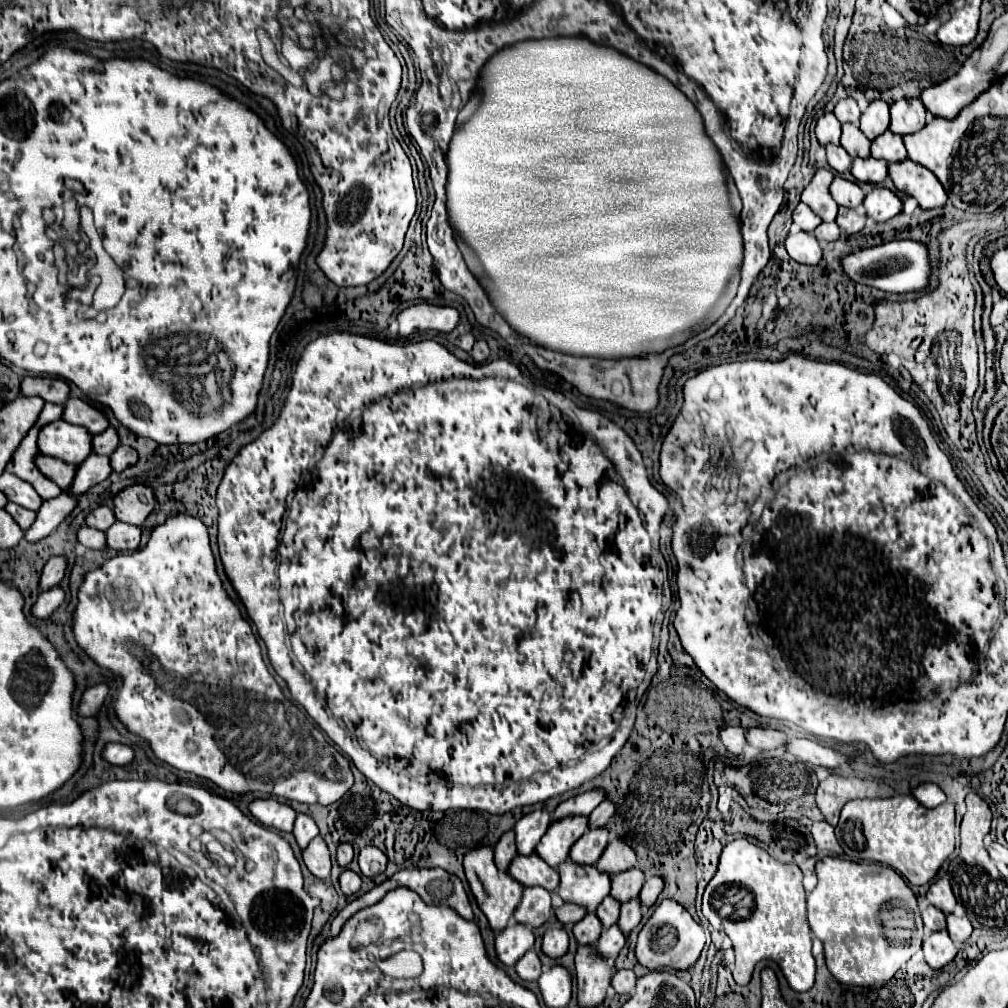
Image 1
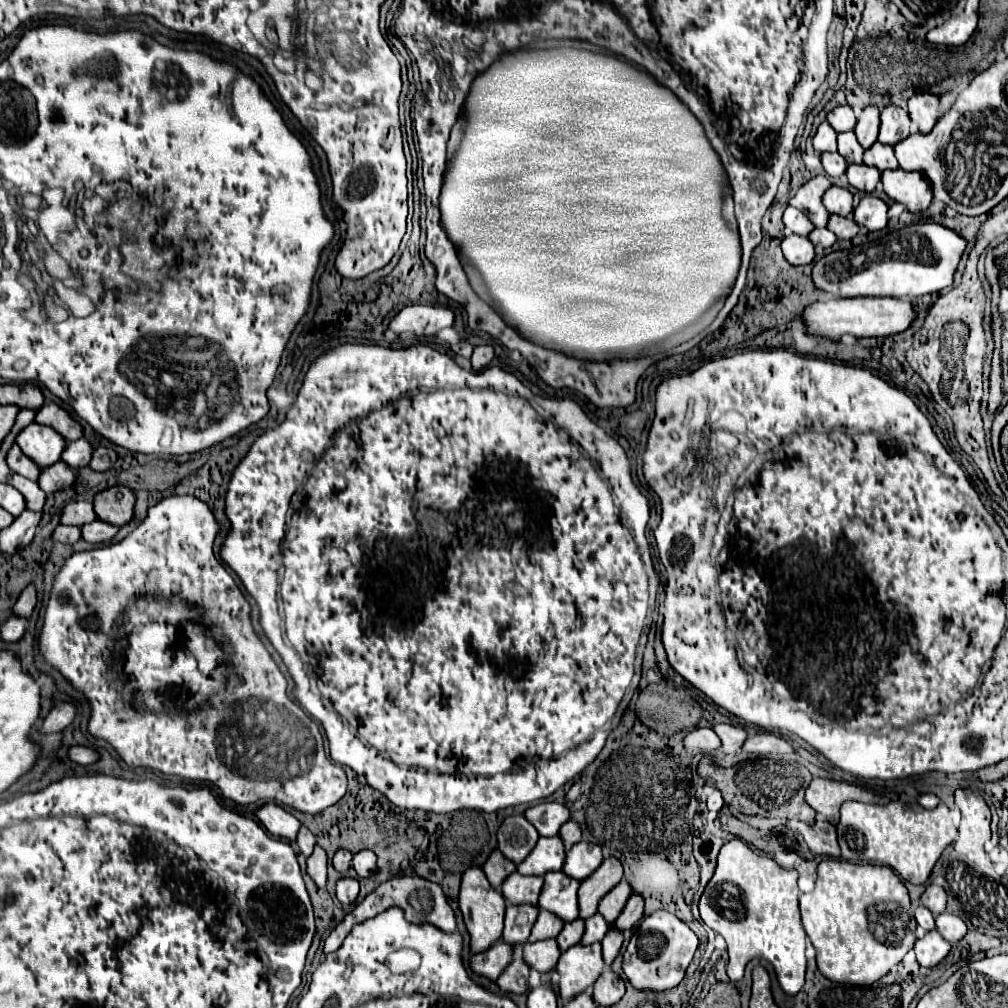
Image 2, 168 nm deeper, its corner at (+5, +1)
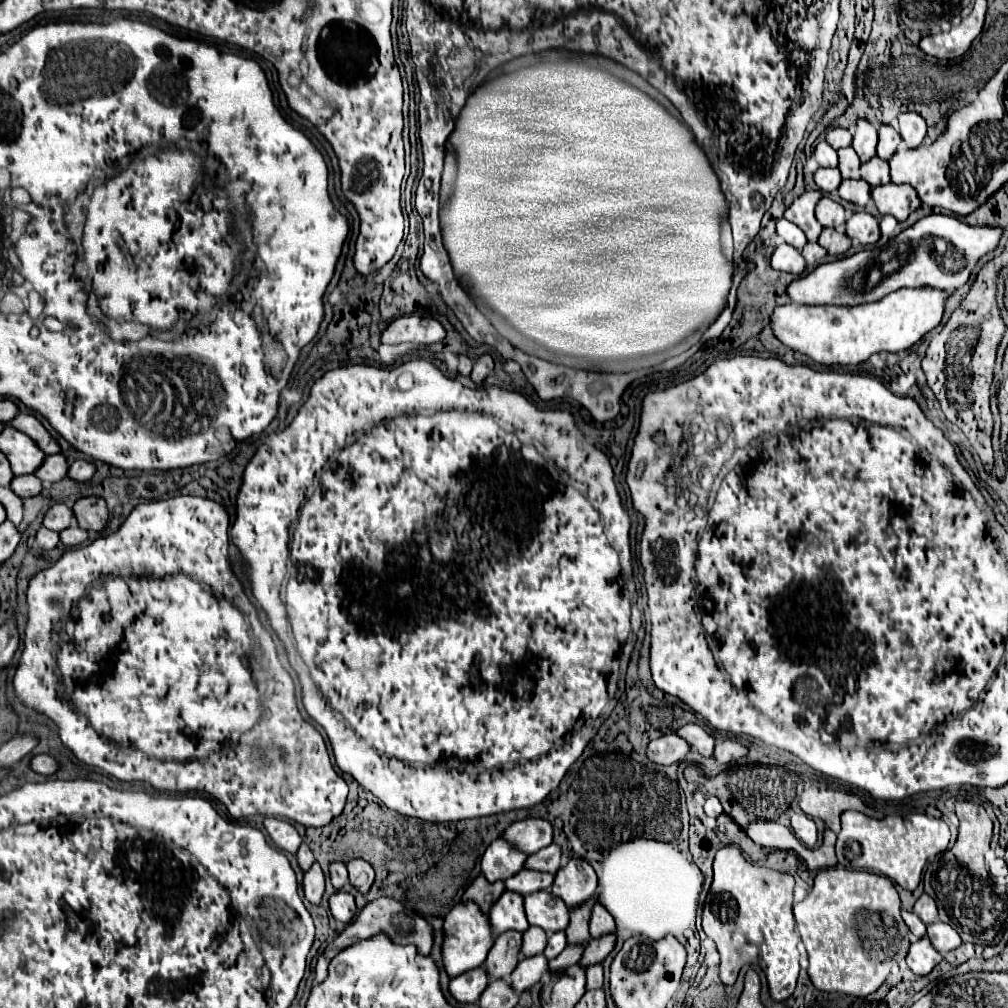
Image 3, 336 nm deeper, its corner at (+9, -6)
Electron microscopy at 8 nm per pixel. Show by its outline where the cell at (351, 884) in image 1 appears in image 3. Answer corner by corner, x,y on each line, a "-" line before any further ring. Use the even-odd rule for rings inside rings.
337,891
331,895
329,899
329,907
331,907
331,915
335,917
335,921
341,921
341,923
351,923
353,917
355,917
355,901
353,901
353,895
351,893
345,893
345,891

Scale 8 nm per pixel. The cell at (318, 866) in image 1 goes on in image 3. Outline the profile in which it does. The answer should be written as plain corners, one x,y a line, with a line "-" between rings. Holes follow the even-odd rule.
313,863
313,867
305,873
305,879
303,879
303,893
305,893
305,899
313,905
319,905
321,903
321,897
323,897
323,891
325,891
325,877
323,877
323,871
319,867
319,863

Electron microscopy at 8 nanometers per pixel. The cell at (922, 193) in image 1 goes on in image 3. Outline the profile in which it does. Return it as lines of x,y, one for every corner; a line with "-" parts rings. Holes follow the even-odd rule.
881,185
871,191
871,197
881,215
893,215
897,221
905,221
909,213
921,205
917,193
909,185

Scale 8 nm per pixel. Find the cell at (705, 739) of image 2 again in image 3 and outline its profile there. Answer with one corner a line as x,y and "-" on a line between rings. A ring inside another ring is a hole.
667,733
667,735
661,735
653,741
649,741
645,755
649,761
653,761
657,765
671,765
671,763
683,761
687,751
691,751
691,747
679,735

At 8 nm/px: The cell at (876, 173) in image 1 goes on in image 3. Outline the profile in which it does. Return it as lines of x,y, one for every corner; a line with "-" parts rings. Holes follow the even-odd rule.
847,179
847,181
841,181
841,187
839,187
839,197
843,201
849,201
853,205
859,205
859,207
865,207
867,201
871,199
871,189
865,181
853,181
853,179

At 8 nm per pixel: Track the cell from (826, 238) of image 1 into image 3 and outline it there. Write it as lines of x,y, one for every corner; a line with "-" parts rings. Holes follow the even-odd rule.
807,243
801,253
803,253
803,259
807,261
807,267
817,265
827,255
827,251
819,243

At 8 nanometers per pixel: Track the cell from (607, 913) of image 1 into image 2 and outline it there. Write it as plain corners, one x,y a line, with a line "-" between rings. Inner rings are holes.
593,914
591,918
585,920
585,936
581,940
581,944
593,944
593,942
601,942
605,932
607,932
609,924
605,922
605,918
601,918
601,914

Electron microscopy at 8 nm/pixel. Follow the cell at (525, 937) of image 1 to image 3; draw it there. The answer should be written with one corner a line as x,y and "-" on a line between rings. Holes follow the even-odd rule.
477,967
473,971
467,971
455,979
449,981
449,993
457,1003
477,1003
479,995
487,987
489,977
483,967

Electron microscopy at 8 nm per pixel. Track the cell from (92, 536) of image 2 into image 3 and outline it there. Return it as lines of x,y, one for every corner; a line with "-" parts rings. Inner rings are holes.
69,525
69,529
63,529
59,533
59,539
61,539
61,543
65,547
75,547
75,545
79,545
79,543
83,543
87,539
87,531
83,531
77,525

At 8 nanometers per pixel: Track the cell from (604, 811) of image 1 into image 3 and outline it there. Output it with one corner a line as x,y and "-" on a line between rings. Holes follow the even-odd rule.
549,845
545,849
541,849
535,855
529,855
525,859
525,869
533,869
533,871
545,871
545,873
557,873
559,869
559,861
561,861
561,849
557,845

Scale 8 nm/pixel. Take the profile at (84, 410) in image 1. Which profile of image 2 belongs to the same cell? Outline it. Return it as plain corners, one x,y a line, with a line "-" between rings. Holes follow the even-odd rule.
45,404
37,410
37,418
35,418
39,424
45,424
45,426
51,426
55,428
65,440
79,440
83,436
83,426
65,410
61,408
59,404

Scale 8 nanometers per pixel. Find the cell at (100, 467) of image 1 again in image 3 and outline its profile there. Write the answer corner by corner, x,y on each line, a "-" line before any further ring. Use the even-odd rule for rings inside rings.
21,475
21,477
13,477
13,483
9,485
13,489
13,493
17,493
19,497
35,497
41,493
41,481
35,475

